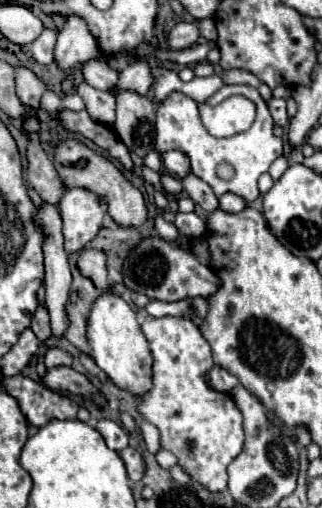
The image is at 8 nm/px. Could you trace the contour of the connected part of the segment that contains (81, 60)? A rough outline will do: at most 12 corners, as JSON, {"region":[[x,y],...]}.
{"region":[[79,16],[65,18],[55,62],[65,72],[63,92],[75,86],[73,70],[95,58],[97,38]]}

